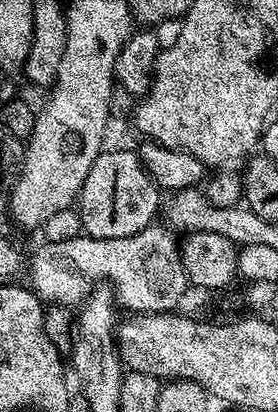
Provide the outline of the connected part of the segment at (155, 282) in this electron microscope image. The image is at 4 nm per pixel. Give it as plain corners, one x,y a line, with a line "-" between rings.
152,223
144,231
120,239
79,235
60,243
39,244
39,249
30,257
29,288
50,305
78,307
97,290
94,288
101,281
110,281
113,296
123,310
134,309
130,311
138,315
177,310
178,300
188,290
180,241
165,224
158,224

